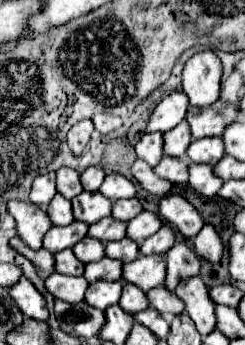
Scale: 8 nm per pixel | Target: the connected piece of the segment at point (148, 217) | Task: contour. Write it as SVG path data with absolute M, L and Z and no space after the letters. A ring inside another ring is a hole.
M143 211L139 213L139 217L133 217L127 223L127 237L137 243L143 243L147 237L157 233L161 227L163 227L163 221L159 219L159 215L151 211Z

